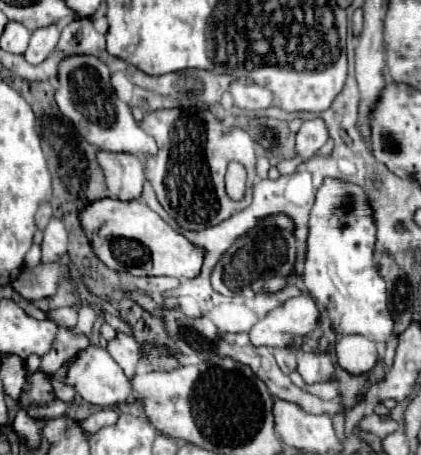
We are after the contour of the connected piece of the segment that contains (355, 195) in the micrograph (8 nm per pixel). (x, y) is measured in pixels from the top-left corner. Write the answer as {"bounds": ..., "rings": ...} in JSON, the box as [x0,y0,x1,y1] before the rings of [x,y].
{"bounds":[302,177,394,343],"rings":[[[326,177],[310,211],[308,253],[302,281],[318,305],[332,313],[332,331],[336,335],[356,333],[374,343],[388,343],[394,333],[394,317],[388,309],[386,283],[376,265],[374,247],[374,209],[364,189],[344,179]]]}

